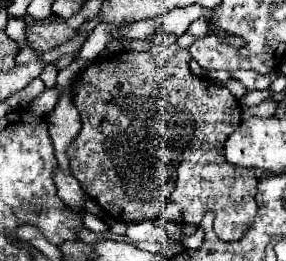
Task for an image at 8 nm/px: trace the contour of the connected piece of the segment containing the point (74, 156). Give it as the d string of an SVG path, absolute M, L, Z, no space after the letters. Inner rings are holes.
M163 30L155 32L151 36L153 46L147 52L121 52L121 54L109 54L103 58L97 58L93 64L89 64L75 80L73 80L73 104L81 114L83 128L79 136L69 144L67 156L71 160L71 174L79 180L83 186L85 194L95 200L109 216L113 216L115 222L141 222L141 220L165 220L165 222L183 222L183 224L199 224L201 216L207 210L213 210L219 216L219 226L217 226L217 236L221 240L239 240L249 226L253 224L253 218L257 216L257 204L255 204L255 194L257 194L257 176L249 174L249 170L233 170L223 158L223 144L227 134L231 134L231 128L237 128L241 124L241 106L237 98L219 82L211 78L199 78L193 76L187 64L187 56L191 56L187 50L181 50L175 40L175 34L167 34ZM211 112L219 112L219 118L215 120Z

